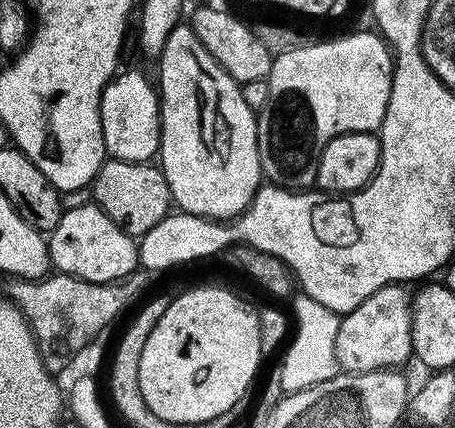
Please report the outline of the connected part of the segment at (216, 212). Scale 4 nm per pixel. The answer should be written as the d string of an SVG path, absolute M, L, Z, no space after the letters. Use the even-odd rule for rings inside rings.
M182 22L177 24L171 30L171 34L167 34L167 46L163 46L159 63L161 63L161 84L159 80L159 103L161 105L159 167L167 178L167 186L169 187L169 195L172 203L180 211L190 212L196 216L205 216L208 220L232 221L247 210L247 206L255 198L258 188L263 183L261 163L259 162L259 142L257 141L258 113L253 112L251 106L247 106L247 101L244 100L241 93L241 85L231 78L231 74L227 74L227 70L223 70L223 66L219 66L219 62L215 62L215 58L211 58L207 46L203 46L203 42L199 42L195 30L188 23Z

